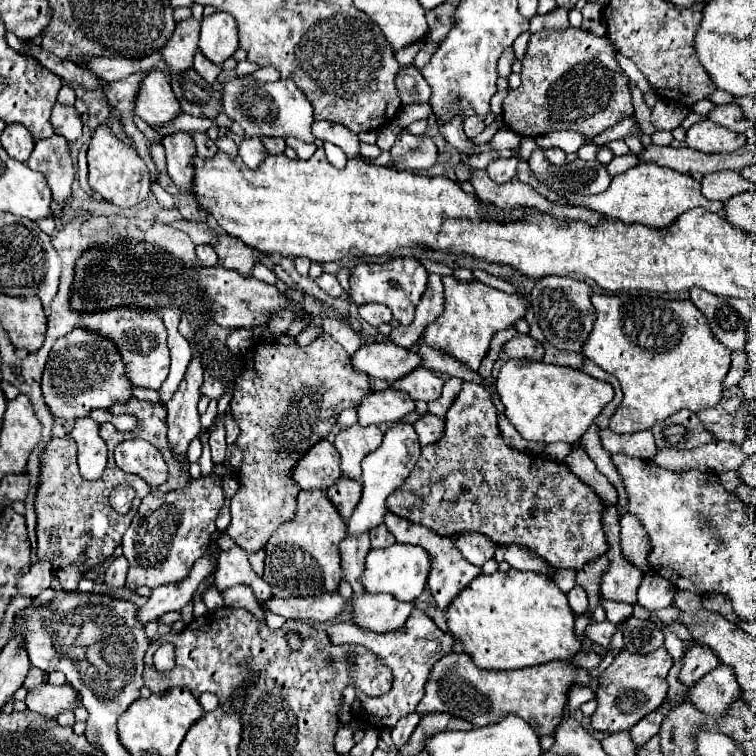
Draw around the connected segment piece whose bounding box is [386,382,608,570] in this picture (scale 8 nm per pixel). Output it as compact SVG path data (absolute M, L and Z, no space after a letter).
M464 382L460 394L446 414L446 432L436 444L422 448L422 456L408 480L386 500L388 510L410 522L422 524L440 536L478 532L488 536L498 546L520 544L536 552L552 568L580 570L584 564L608 552L608 542L602 530L602 510L598 496L564 462L546 456L528 456L504 444L496 426L496 406L484 386Z

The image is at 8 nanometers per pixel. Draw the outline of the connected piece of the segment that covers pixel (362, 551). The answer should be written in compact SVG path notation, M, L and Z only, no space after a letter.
M364 532L364 536L346 536L340 544L338 544L340 556L342 556L342 572L344 572L344 580L350 582L350 586L354 588L354 596L356 594L364 594L364 588L360 586L360 574L364 570L364 560L366 554L370 550L370 538L368 532Z

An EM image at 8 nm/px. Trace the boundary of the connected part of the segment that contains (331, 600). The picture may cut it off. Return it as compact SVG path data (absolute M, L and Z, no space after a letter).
M338 592L332 594L320 594L320 596L310 596L310 598L268 598L264 602L264 608L280 614L284 618L294 618L294 620L314 620L314 622L326 622L334 620L342 606L344 598Z

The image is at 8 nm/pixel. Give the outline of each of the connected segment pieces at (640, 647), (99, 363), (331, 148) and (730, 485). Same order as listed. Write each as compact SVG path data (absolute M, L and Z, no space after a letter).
M628 618L622 630L624 648L634 654L648 654L664 644L664 634L652 622L640 618Z
M76 328L54 342L42 376L42 396L54 418L80 418L94 408L128 402L132 384L124 376L124 364L116 346L84 328Z
M325 142L323 144L323 148L325 150L325 154L328 161L332 165L340 169L344 168L347 162L347 157L341 148L339 148L338 146L334 144L330 144L329 142Z
M730 470L730 472L720 474L720 484L724 484L724 488L728 488L730 492L734 492L734 490L736 490L736 486L740 486L742 482L740 482L738 472L736 472L736 470Z

